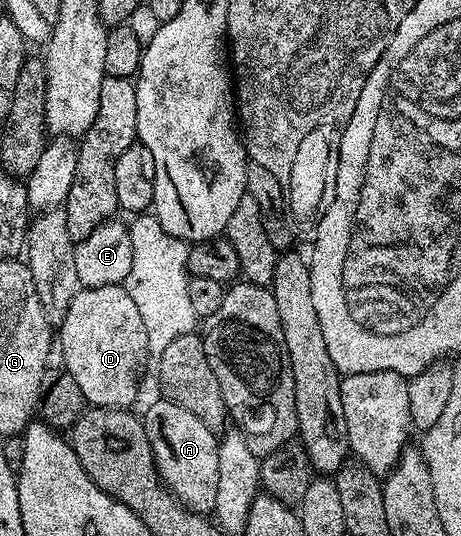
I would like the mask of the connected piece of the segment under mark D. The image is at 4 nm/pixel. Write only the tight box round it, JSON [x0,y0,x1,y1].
[58,285,150,409]

